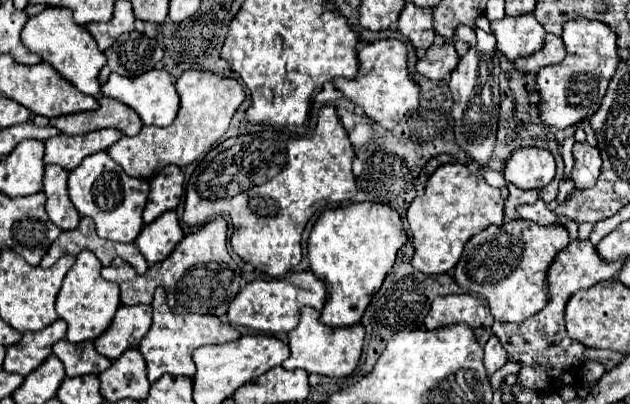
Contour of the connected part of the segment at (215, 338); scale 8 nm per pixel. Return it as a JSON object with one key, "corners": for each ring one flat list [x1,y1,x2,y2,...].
{"corners":[[161,287,155,289,155,299,153,299,151,307,153,307,153,325,139,345,139,351,147,363,147,375,149,375,151,383,155,383,165,373,193,377,195,375,195,363,191,359,191,353,197,347,239,339,239,331,233,325,223,323,215,315,177,315,177,313,173,313,167,307,165,289,161,289]]}

